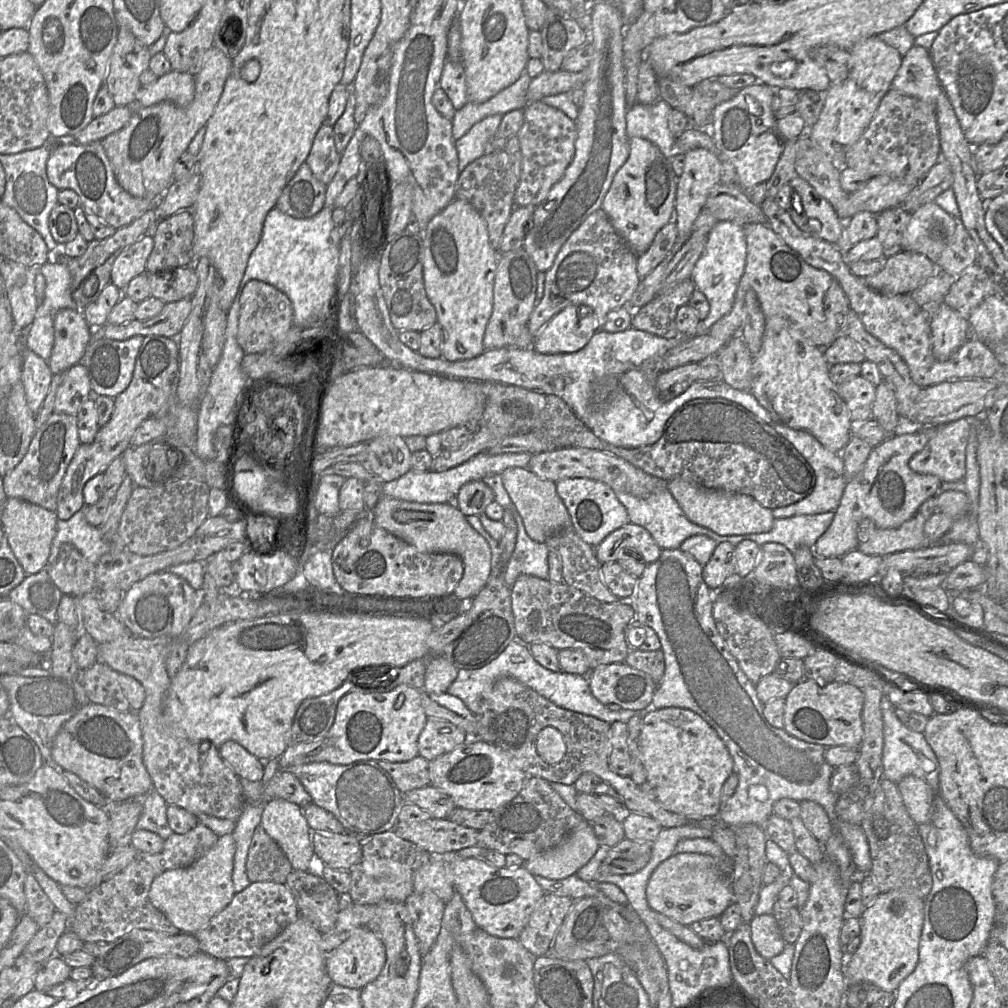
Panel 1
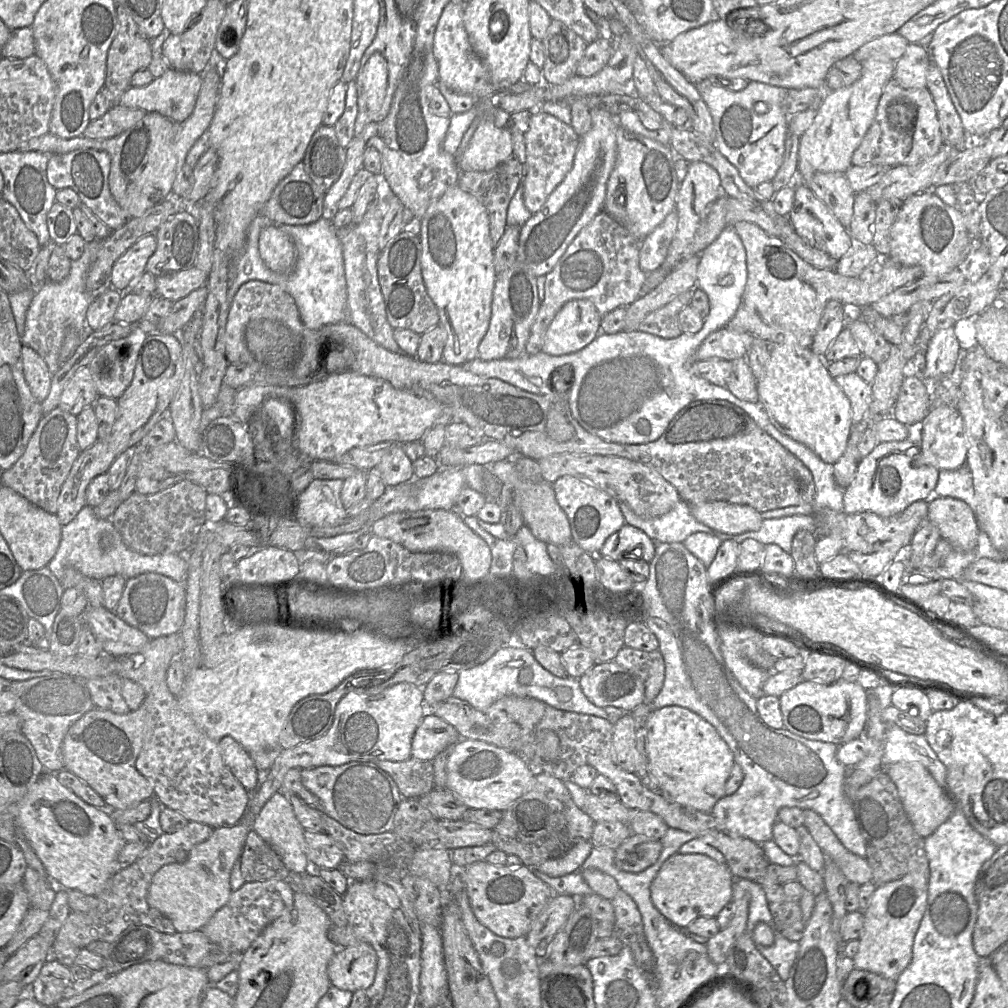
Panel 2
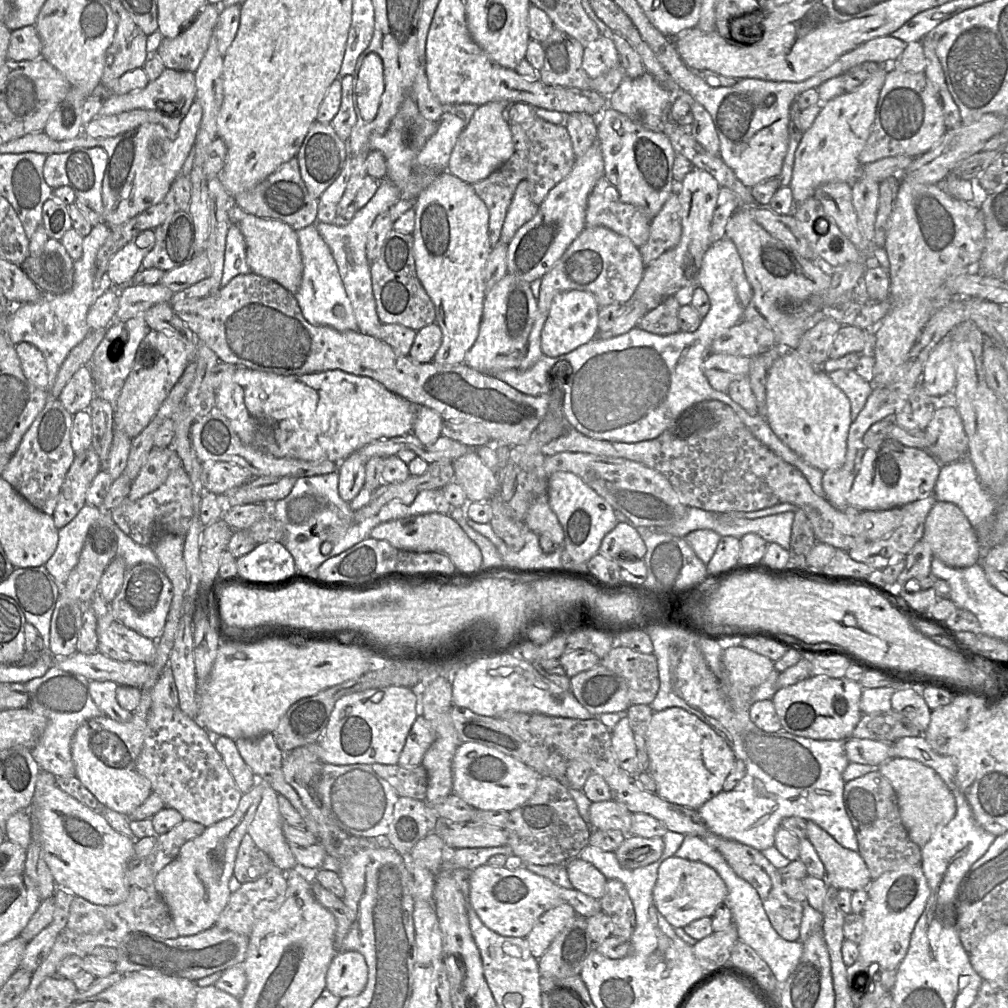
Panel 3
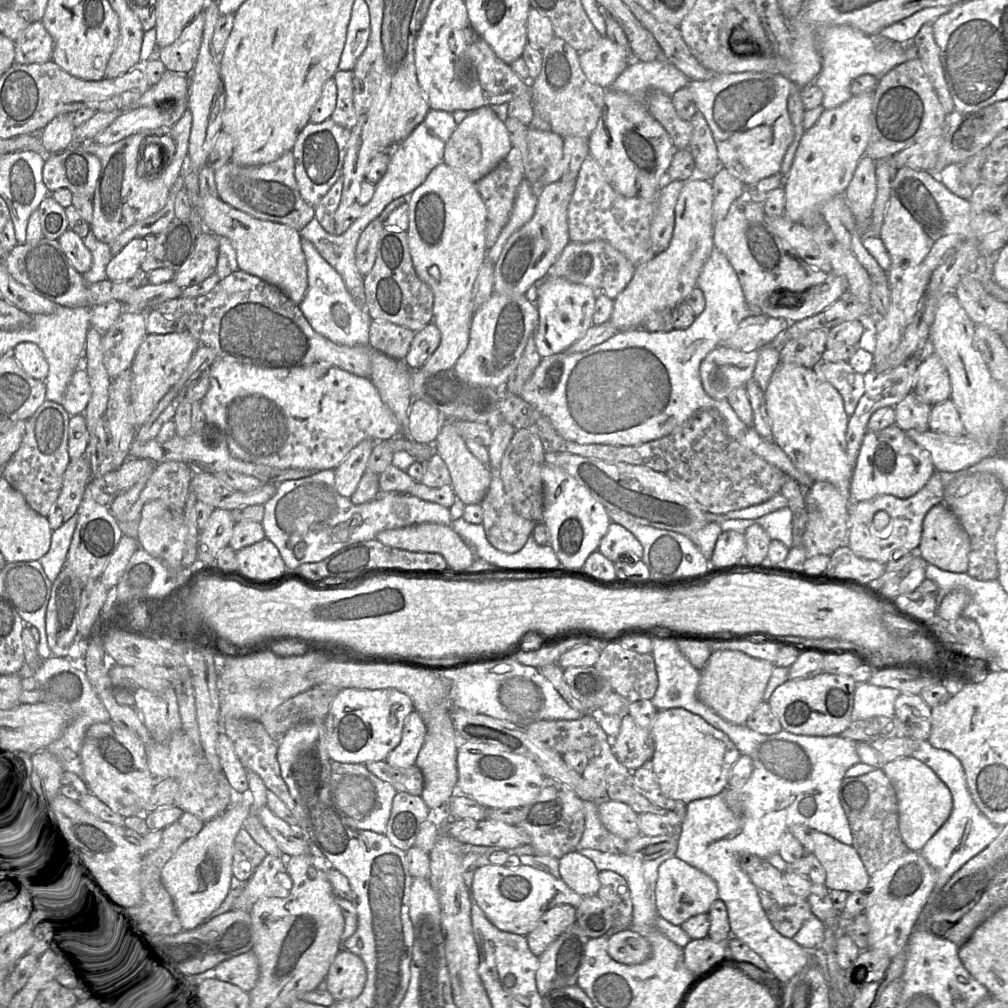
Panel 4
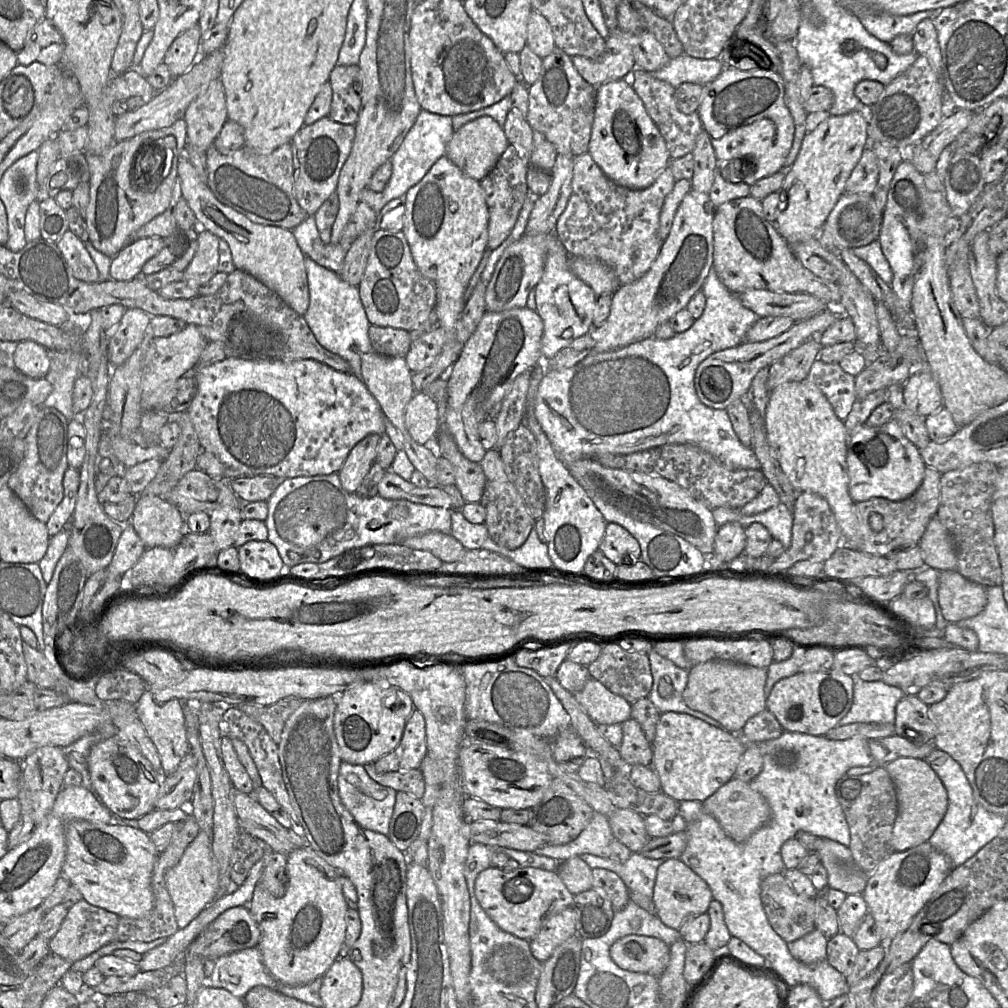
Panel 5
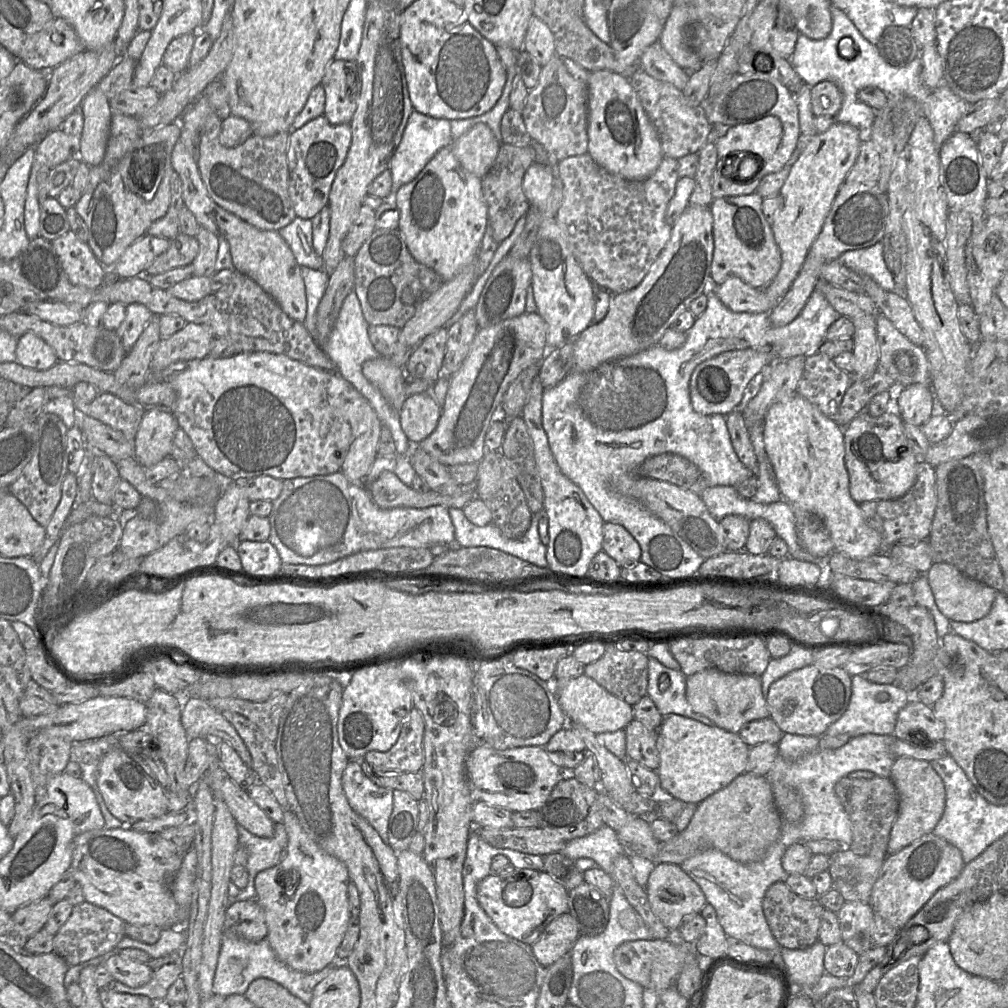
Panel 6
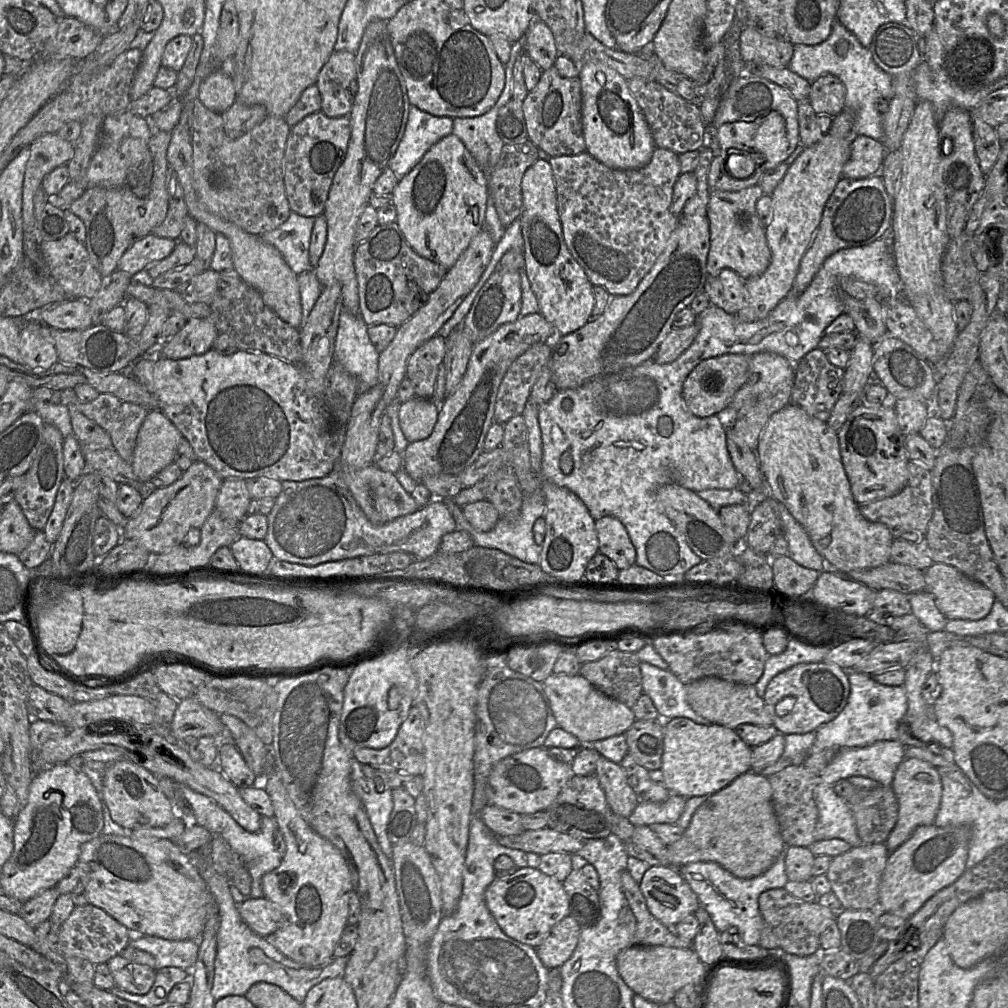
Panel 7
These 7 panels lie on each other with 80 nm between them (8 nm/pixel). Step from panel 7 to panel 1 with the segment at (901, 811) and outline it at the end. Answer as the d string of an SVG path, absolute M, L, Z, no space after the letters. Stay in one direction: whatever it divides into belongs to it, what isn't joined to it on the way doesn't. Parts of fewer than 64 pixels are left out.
M907 775L897 783L909 816L917 824L924 824L933 815L933 790L923 779Z

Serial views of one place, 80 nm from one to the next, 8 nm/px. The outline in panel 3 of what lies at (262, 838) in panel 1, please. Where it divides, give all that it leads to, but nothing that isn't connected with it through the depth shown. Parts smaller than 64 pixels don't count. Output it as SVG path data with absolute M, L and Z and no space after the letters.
M245 834L237 851L233 876L241 883L252 882L276 867L270 857Z

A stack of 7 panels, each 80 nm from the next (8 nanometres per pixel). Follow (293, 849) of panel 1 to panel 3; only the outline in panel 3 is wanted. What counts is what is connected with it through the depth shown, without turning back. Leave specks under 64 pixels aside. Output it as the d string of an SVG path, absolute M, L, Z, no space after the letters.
M264 784L261 801L247 834L277 867L282 871L289 871L298 863L286 842L282 826L283 819L278 806L278 793L269 785Z

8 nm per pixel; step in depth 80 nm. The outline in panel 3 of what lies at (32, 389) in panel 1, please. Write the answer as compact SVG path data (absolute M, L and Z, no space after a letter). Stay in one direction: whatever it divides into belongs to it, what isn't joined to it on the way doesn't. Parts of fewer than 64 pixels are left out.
M21 342L15 348L27 379L37 387L50 391L47 363L41 351L27 342Z

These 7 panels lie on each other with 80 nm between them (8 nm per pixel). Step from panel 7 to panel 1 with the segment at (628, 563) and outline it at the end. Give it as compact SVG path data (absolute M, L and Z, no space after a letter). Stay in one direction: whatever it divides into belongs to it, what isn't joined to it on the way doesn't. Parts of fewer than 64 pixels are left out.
M631 522L608 534L594 550L601 564L617 561L625 552L636 552L639 559L650 564L662 552L648 530Z

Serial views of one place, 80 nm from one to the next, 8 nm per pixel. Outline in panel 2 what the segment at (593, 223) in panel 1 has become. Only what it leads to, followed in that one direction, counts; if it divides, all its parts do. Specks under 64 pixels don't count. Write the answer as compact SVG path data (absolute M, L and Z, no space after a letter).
M600 211L574 238L554 268L545 275L544 298L531 326L524 354L535 355L541 351L545 332L565 303L576 299L590 300L602 318L617 307L628 307L642 293L648 273L639 265L640 242L635 240L626 229L613 220L606 212Z

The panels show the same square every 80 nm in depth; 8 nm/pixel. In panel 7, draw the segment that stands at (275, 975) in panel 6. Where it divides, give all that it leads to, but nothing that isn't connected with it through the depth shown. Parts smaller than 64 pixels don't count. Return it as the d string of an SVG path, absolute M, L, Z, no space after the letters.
M209 846L204 851L193 851L189 854L195 867L206 881L215 900L220 914L220 928L217 938L217 952L211 994L215 1000L227 995L244 996L256 982L264 981L275 984L303 1003L308 991L326 978L342 976L345 966L327 965L317 967L302 965L287 958L276 947L269 943L266 937L254 933L242 920L237 903L231 896L229 885L232 882L226 875L218 873L211 861Z

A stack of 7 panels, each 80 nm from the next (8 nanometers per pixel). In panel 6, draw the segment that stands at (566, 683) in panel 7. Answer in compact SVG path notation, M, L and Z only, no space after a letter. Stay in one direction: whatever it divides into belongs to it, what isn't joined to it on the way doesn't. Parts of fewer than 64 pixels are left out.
M584 673L569 680L551 682L560 707L571 725L582 725L594 734L625 729L634 719L633 706L609 693Z

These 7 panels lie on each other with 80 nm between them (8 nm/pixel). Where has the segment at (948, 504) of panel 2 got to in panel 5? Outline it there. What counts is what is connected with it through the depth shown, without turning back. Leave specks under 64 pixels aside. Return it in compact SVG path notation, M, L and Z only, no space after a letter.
M936 515L929 521L918 547L926 566L940 571L957 570L953 539Z

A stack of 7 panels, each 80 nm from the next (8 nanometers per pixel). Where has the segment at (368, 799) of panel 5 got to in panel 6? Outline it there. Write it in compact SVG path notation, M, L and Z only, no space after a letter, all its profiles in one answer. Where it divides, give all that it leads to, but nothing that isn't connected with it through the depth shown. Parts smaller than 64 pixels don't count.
M361 760L349 761L342 775L342 787L352 809L367 820L382 840L389 844L388 823L393 810L393 789L378 786L367 777L362 770Z

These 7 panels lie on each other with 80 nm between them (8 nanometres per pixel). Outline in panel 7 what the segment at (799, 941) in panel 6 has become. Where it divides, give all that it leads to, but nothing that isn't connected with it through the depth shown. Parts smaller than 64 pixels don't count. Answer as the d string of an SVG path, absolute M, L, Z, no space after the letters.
M774 888L763 892L759 896L759 910L766 923L769 925L777 938L779 950L784 953L799 957L806 957L820 951L820 936L824 929L832 922L837 921L837 913L820 905L817 901L806 902L788 893L784 888Z

